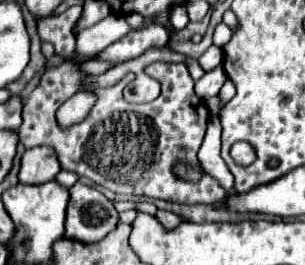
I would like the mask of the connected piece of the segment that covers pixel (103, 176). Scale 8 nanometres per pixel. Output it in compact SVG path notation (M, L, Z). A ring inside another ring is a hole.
M152 63L144 69L146 75L150 75L152 79L158 79L158 83L162 85L160 97L154 99L152 103L144 103L144 105L134 105L134 103L126 103L122 99L122 87L126 87L130 81L134 81L134 73L128 73L122 81L118 81L114 87L108 89L98 89L98 101L94 105L94 109L90 111L90 115L68 129L60 129L56 123L56 109L58 105L62 105L62 101L66 101L68 97L74 95L74 91L80 91L80 79L82 75L78 73L74 77L74 65L60 65L60 67L52 67L48 71L44 71L40 85L30 93L30 97L24 103L22 109L22 119L24 123L18 129L20 141L24 143L26 149L32 147L42 147L48 145L56 151L58 161L62 165L62 169L66 171L74 171L82 177L88 177L90 181L114 191L114 193L126 193L126 195L146 195L146 197L158 197L158 199L170 199L170 201L178 201L178 203L216 203L222 201L228 191L210 175L202 169L196 151L204 141L206 135L206 127L208 127L208 107L204 103L204 99L200 99L194 93L194 81L186 69L184 63ZM176 163L188 163L190 167L196 167L200 171L200 179L196 183L184 183L184 179L174 175L174 167Z

